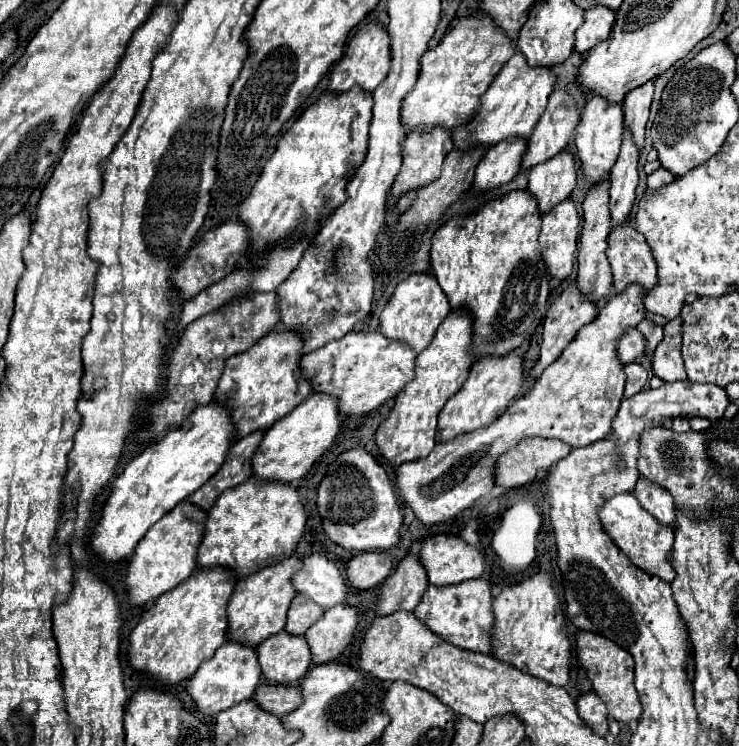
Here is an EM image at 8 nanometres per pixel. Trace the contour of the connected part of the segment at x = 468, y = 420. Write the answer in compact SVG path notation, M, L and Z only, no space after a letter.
M519 349L505 357L483 357L481 361L477 361L471 367L471 373L463 387L457 391L457 395L453 395L447 401L447 405L439 413L437 443L439 441L447 443L457 435L491 425L499 415L505 413L511 401L521 393L521 385L523 385L523 355Z

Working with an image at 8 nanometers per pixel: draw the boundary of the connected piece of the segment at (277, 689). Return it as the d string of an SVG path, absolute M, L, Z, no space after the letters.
M263 683L257 687L253 699L263 711L267 711L275 717L283 717L283 715L291 713L291 709L295 709L295 705L301 703L301 693L299 693L299 687Z

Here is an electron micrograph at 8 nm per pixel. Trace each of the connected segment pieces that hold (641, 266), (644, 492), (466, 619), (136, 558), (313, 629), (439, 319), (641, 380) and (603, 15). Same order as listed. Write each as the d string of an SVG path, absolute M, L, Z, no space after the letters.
M629 223L613 229L609 233L609 247L607 247L607 257L611 263L611 271L613 271L613 285L617 289L617 293L621 293L627 285L631 283L639 283L645 291L651 291L657 285L657 265L653 259L653 253L645 241L645 237L637 231L631 229Z
M639 477L633 495L641 503L641 507L645 511L649 511L661 525L667 525L673 531L677 529L675 503L673 503L673 497L665 489L661 489L659 485L647 481L645 477Z
M469 579L459 585L435 587L429 585L421 603L415 607L413 615L435 635L443 637L447 643L455 647L463 647L467 651L491 653L491 627L493 627L493 611L491 611L491 585L485 579Z
M183 501L173 511L164 515L147 531L135 548L125 577L125 591L131 605L141 607L151 599L157 599L165 591L171 591L175 585L185 581L195 571L195 555L203 537L207 513L201 513L199 507L191 509L187 505L189 503Z
M335 605L305 631L313 663L337 659L349 645L357 627L357 611L349 605Z
M429 273L409 275L405 281L401 281L397 285L393 297L387 301L385 309L381 311L379 331L387 339L407 343L415 353L421 353L425 347L429 347L437 327L443 323L443 319L449 315L449 311L451 311L451 305L433 275L429 275Z
M629 363L629 365L625 365L623 371L627 375L625 397L631 397L631 395L635 395L647 387L647 371L639 363Z
M593 7L585 11L585 23L577 29L577 53L587 53L597 43L605 41L613 29L615 23L615 11L607 7Z

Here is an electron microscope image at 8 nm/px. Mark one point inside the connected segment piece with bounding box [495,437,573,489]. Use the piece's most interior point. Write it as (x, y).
(522, 463)

